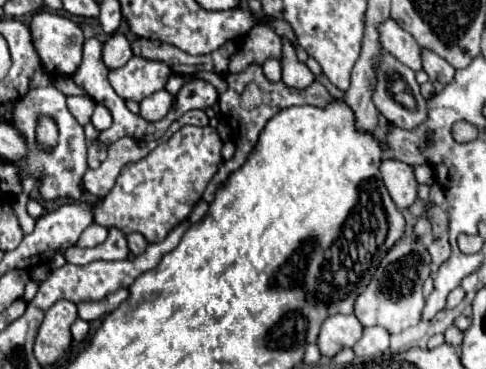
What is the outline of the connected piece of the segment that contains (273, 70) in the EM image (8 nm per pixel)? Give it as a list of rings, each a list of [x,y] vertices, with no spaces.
[[[267,59],[263,63],[263,73],[269,81],[279,81],[281,79],[281,63],[277,59]]]

